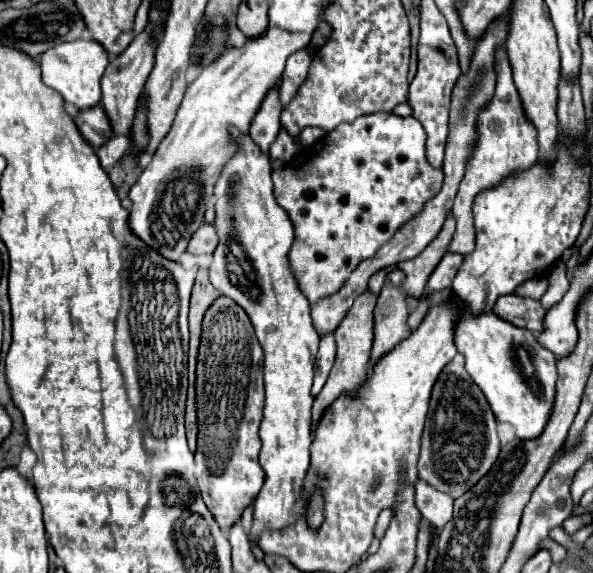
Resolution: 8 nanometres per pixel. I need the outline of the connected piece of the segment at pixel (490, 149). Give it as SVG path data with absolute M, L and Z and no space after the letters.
M498 51L500 65L496 63L496 73L498 73L498 83L496 83L496 93L492 103L478 115L478 135L480 143L476 145L476 151L468 163L468 171L460 183L460 191L454 199L454 209L452 215L456 215L456 233L448 245L448 253L460 253L468 255L474 249L474 213L472 213L472 203L476 195L480 195L486 189L498 187L508 175L528 171L536 163L538 155L538 143L536 143L536 129L532 129L530 123L526 123L518 91L512 81L512 69L508 63L506 51Z

